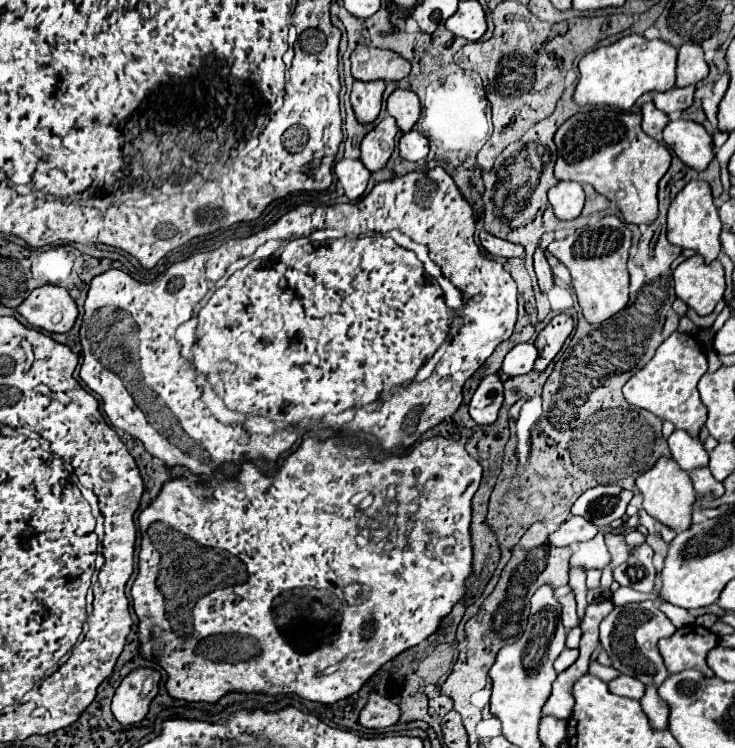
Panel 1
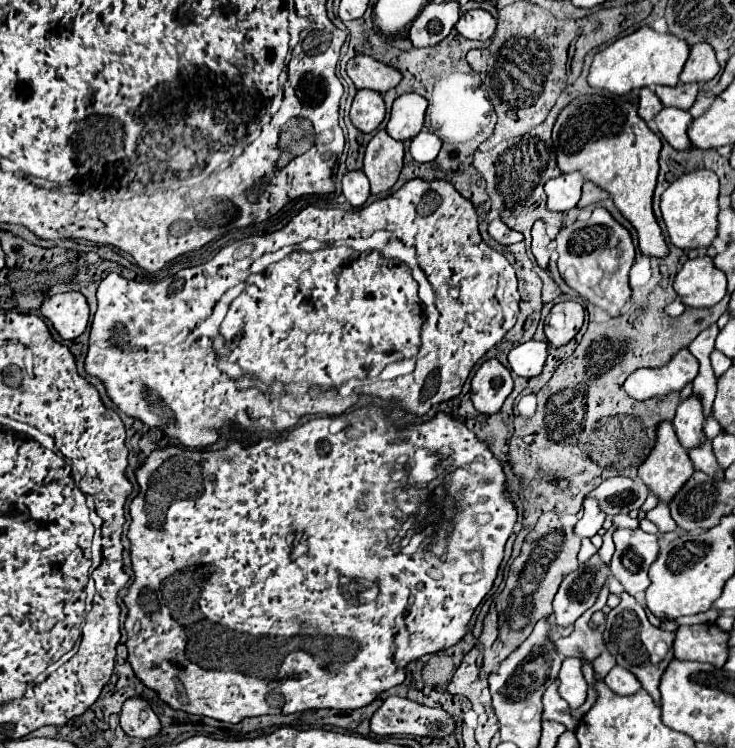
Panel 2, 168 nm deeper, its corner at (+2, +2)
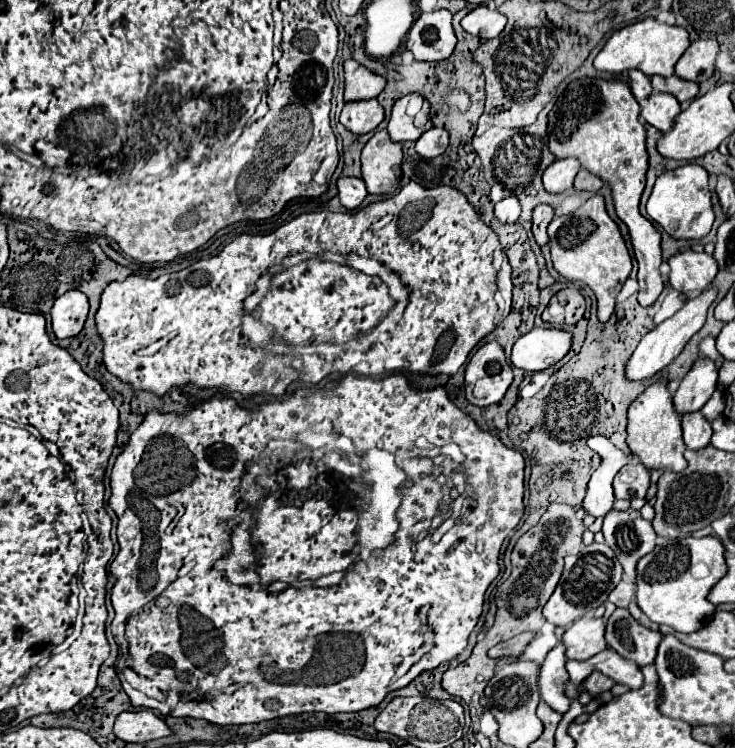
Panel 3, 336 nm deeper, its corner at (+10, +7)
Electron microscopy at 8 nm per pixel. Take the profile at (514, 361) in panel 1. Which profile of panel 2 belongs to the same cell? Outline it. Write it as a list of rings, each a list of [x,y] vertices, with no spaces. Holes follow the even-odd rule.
[[[528,340],[528,342],[518,344],[516,348],[510,350],[508,364],[510,364],[510,370],[516,372],[518,376],[530,378],[530,376],[538,376],[542,372],[546,356],[548,356],[546,342]]]

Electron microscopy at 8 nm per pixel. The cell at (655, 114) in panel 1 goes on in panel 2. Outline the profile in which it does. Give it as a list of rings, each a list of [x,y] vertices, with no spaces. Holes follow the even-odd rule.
[[[642,88],[640,90],[640,102],[638,102],[638,114],[642,116],[644,122],[652,122],[654,116],[662,110],[662,102],[654,94],[652,88]]]

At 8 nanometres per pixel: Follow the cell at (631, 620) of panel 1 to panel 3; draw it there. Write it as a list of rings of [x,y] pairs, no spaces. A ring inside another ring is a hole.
[[[616,609],[606,623],[606,643],[622,657],[636,661],[640,667],[654,663],[662,633],[640,625],[628,609]]]

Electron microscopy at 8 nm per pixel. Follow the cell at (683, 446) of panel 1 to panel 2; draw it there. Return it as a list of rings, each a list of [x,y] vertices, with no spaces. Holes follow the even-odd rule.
[[[690,396],[688,400],[680,402],[672,424],[674,424],[676,436],[678,436],[680,444],[686,448],[686,452],[702,446],[706,436],[702,430],[704,428],[704,416],[702,416],[700,398]]]

